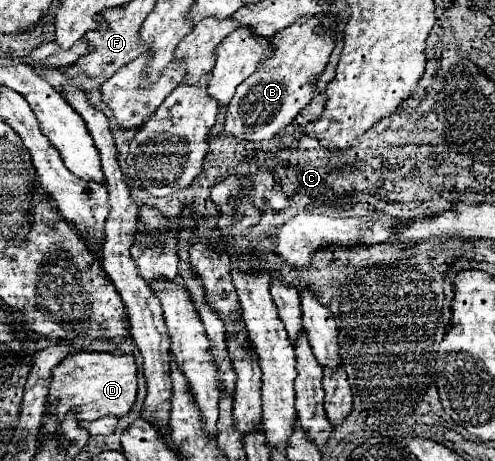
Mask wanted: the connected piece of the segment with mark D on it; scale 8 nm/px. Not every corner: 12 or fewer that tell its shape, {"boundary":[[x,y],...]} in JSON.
{"boundary":[[66,356],[46,412],[60,424],[126,416],[136,402],[134,356]]}

